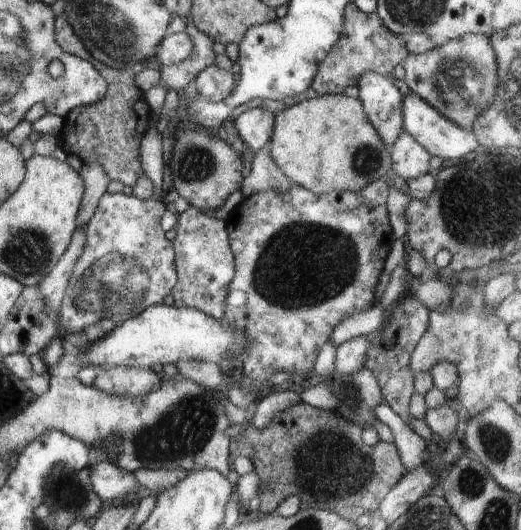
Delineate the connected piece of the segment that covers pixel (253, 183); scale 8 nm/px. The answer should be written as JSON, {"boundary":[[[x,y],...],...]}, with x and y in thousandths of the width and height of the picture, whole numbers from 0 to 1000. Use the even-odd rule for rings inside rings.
{"boundary":[[[507,277],[489,289],[480,328],[466,338],[461,358],[474,374],[497,360],[551,362],[560,347],[562,342],[528,309],[518,281]]]}

